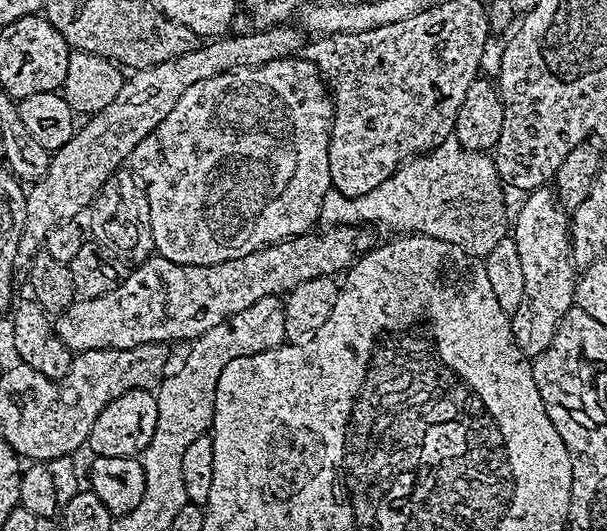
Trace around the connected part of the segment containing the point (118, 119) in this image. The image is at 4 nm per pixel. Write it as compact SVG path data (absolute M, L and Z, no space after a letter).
M293 24L273 25L267 29L250 31L245 34L235 36L227 34L210 39L202 43L195 51L185 53L159 65L134 71L124 81L117 98L105 110L90 115L86 119L88 121L85 126L82 125L69 142L54 151L44 176L30 185L32 188L29 188L27 192L29 215L26 218L26 229L23 232L22 249L26 253L29 251L29 254L37 252L58 221L68 220L73 214L86 211L94 203L108 178L124 165L122 163L127 156L134 155L140 142L173 112L174 106L177 106L180 101L180 96L185 94L190 86L196 85L199 81L207 81L209 78L216 77L217 74L233 72L236 68L255 68L273 61L290 59L302 49L300 47L305 42L302 32L293 27Z

